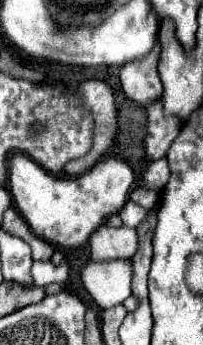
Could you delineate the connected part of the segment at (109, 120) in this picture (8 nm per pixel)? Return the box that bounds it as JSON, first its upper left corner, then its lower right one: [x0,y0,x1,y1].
[66,80,118,176]

